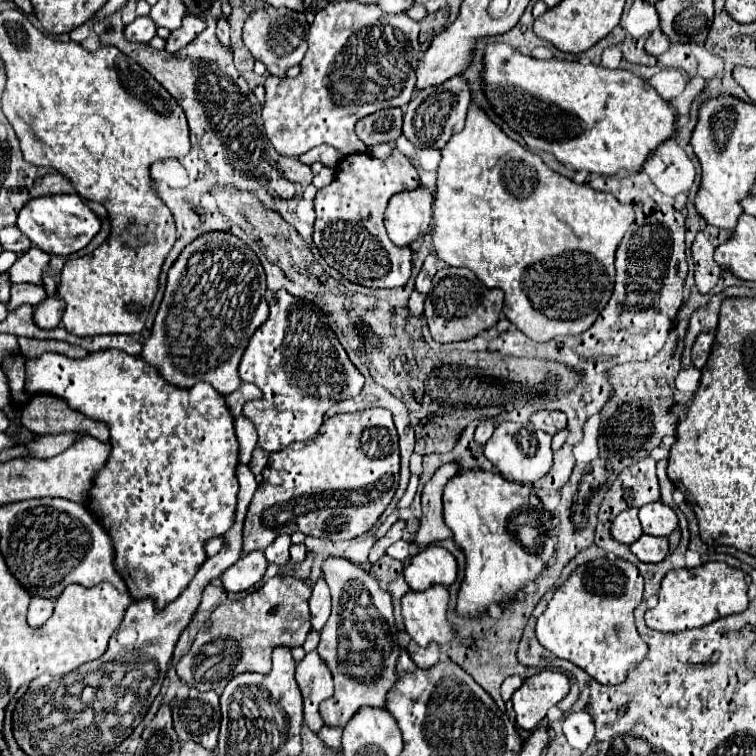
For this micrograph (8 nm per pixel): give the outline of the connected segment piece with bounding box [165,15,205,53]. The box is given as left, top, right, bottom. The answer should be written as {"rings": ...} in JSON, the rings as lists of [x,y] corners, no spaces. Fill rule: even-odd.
{"rings":[[[185,15],[183,17],[183,25],[169,35],[165,49],[169,53],[177,53],[185,45],[189,45],[199,33],[203,33],[203,29],[205,29],[205,21],[201,17],[197,17],[197,15]]]}

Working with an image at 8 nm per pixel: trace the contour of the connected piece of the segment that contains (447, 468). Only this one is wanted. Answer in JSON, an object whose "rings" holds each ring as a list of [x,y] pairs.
{"rings":[[[455,463],[443,465],[437,469],[437,473],[431,477],[431,481],[423,487],[423,517],[421,517],[421,525],[419,531],[415,535],[415,547],[417,553],[427,549],[429,545],[449,539],[453,533],[447,529],[445,521],[443,521],[443,505],[441,505],[441,493],[445,483],[459,471],[459,467]]]}

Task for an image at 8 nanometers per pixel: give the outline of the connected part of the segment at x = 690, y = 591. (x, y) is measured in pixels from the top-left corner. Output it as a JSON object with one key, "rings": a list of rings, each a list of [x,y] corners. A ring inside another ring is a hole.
{"rings":[[[715,561],[715,563],[705,563],[697,569],[669,571],[661,583],[659,603],[653,609],[647,609],[645,623],[649,629],[663,633],[699,629],[721,617],[745,611],[747,605],[749,605],[749,595],[747,595],[745,573],[741,569],[729,567],[727,563]]]}

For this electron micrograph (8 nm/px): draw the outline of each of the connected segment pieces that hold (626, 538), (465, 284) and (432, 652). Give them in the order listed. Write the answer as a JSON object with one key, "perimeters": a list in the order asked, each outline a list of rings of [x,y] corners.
{"perimeters":[[[[625,509],[623,513],[619,513],[611,525],[611,535],[623,543],[623,545],[631,545],[633,541],[637,541],[643,531],[641,531],[641,523],[637,519],[637,509]]],[[[443,267],[433,277],[433,289],[425,299],[425,317],[433,341],[437,343],[455,343],[473,339],[475,335],[497,325],[499,313],[503,307],[501,289],[487,289],[473,271]]],[[[409,641],[407,651],[409,651],[409,657],[423,669],[429,669],[429,667],[437,665],[437,661],[439,661],[439,647],[435,643],[431,643],[429,647],[423,649],[415,641]]]]}

